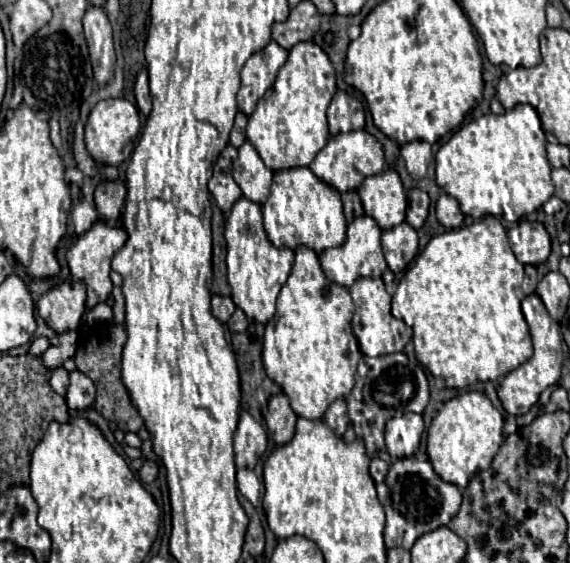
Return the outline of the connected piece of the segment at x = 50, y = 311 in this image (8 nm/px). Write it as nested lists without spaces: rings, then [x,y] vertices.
[[[71,280],[57,284],[39,298],[37,312],[57,334],[75,330],[85,312],[85,284]]]

